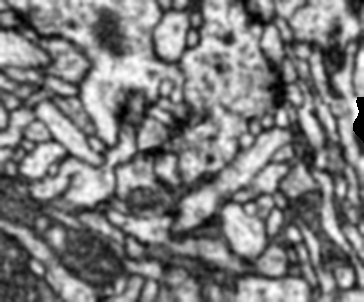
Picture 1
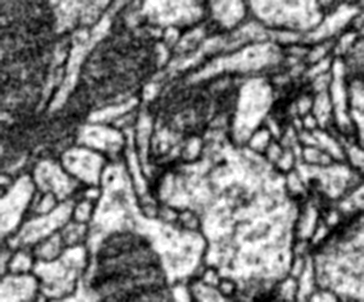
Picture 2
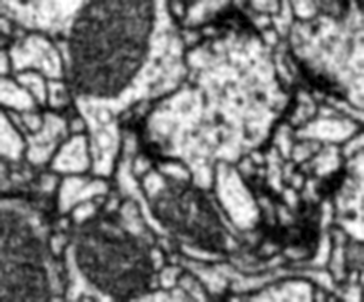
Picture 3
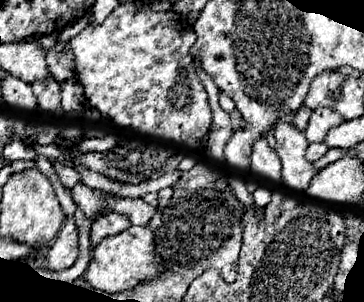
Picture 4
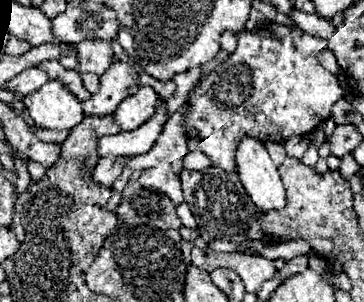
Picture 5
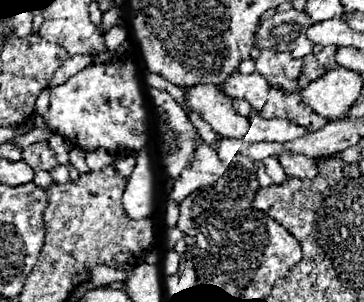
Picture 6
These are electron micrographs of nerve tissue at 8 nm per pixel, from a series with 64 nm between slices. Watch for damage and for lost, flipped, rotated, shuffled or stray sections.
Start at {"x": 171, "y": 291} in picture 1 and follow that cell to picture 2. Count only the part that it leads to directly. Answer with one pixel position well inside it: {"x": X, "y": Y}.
{"x": 225, "y": 7}

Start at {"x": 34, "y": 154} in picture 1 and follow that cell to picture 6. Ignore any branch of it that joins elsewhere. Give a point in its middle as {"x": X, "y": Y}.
{"x": 253, "y": 87}

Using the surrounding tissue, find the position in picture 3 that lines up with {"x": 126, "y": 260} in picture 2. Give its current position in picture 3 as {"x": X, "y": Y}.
{"x": 106, "y": 62}

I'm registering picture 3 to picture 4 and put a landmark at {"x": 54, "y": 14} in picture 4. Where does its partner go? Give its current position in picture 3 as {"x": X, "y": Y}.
{"x": 325, "y": 74}

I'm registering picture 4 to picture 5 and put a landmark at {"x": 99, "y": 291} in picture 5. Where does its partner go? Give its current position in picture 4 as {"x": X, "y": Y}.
{"x": 218, "y": 285}

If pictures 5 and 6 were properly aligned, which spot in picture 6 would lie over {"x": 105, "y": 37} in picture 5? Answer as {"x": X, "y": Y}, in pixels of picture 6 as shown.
{"x": 264, "y": 48}

